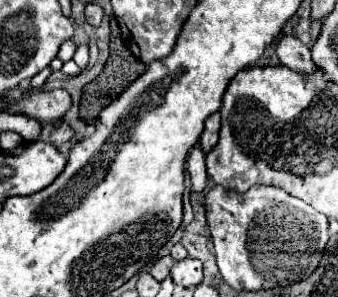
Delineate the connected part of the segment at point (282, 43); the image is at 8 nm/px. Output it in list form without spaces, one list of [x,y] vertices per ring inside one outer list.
[[[280,33],[276,39],[274,47],[278,59],[282,65],[298,71],[298,73],[312,73],[314,71],[314,61],[310,57],[310,49],[294,35],[284,35]]]

